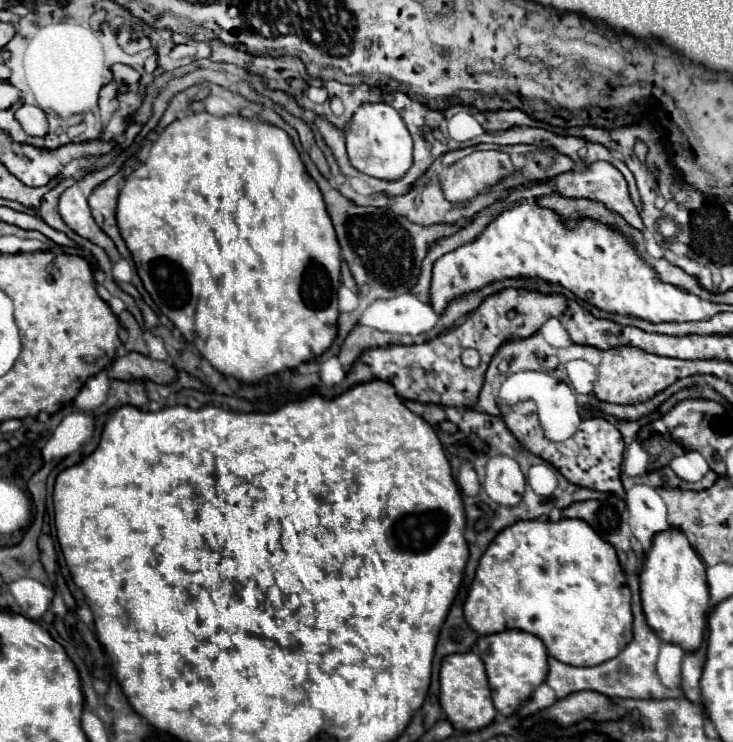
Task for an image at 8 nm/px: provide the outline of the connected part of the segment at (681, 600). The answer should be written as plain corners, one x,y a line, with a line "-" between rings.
669,527
653,537
639,573
641,603
649,627
669,643
681,645
685,651
695,651
703,641
705,613
709,607
709,589
705,579
705,563
691,547
681,529

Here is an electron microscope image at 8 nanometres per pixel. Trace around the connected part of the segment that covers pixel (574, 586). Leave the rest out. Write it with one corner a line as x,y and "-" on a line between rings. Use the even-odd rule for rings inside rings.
531,519
517,521
501,529
479,559
463,611
465,621
479,635
521,629
537,635
551,657
577,667
605,663
619,655
619,639
621,649
633,639
631,591
623,569
617,563
617,551
611,543
605,543
605,539
601,539
601,535
597,535
597,531
593,531
593,527
589,527
589,523
583,519

